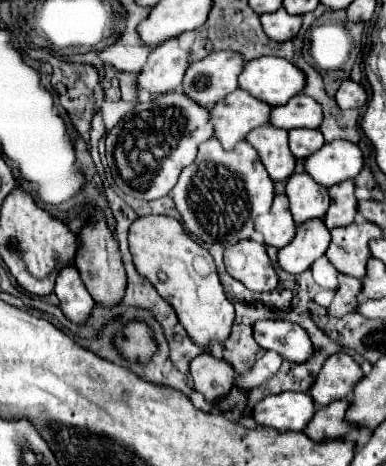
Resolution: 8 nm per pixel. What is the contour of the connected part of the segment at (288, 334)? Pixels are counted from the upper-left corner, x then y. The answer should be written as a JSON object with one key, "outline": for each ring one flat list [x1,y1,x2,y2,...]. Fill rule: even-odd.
{"outline":[[262,320,254,324,254,338,264,350,274,350,282,358,304,364,314,356,314,344,308,332,292,322]]}

